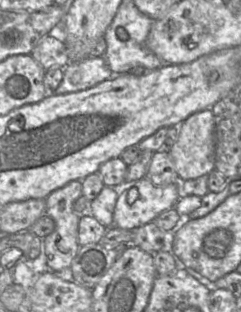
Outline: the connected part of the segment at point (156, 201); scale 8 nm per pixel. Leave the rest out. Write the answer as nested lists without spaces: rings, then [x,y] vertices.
[[[148,178],[134,182],[132,188],[138,191],[138,198],[129,204],[128,191],[122,191],[116,201],[113,225],[117,228],[135,230],[152,222],[162,212],[175,208],[181,197],[176,184],[156,186]]]

